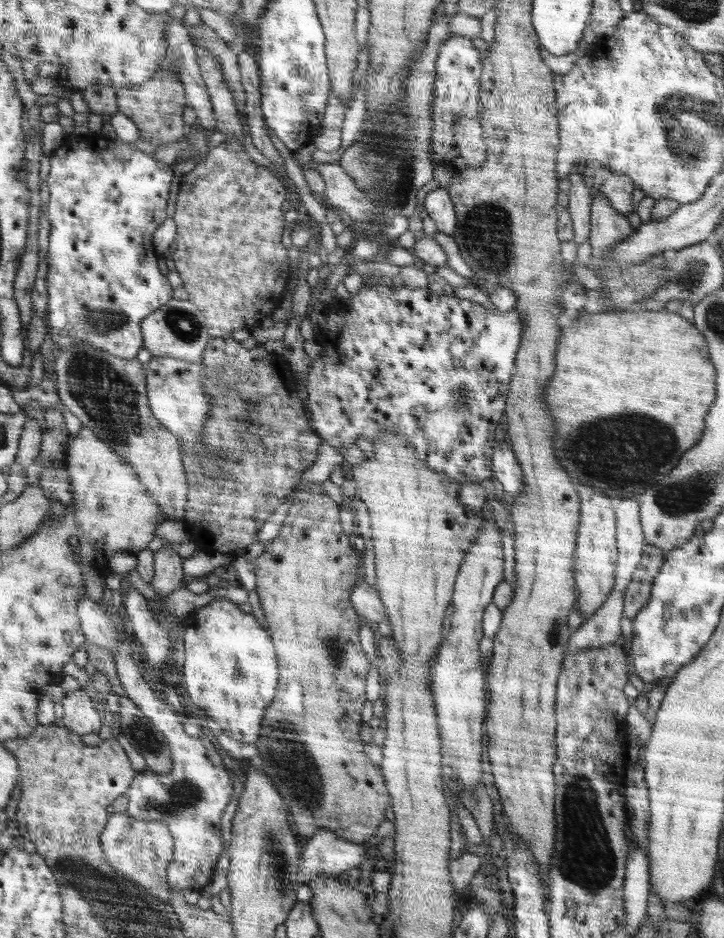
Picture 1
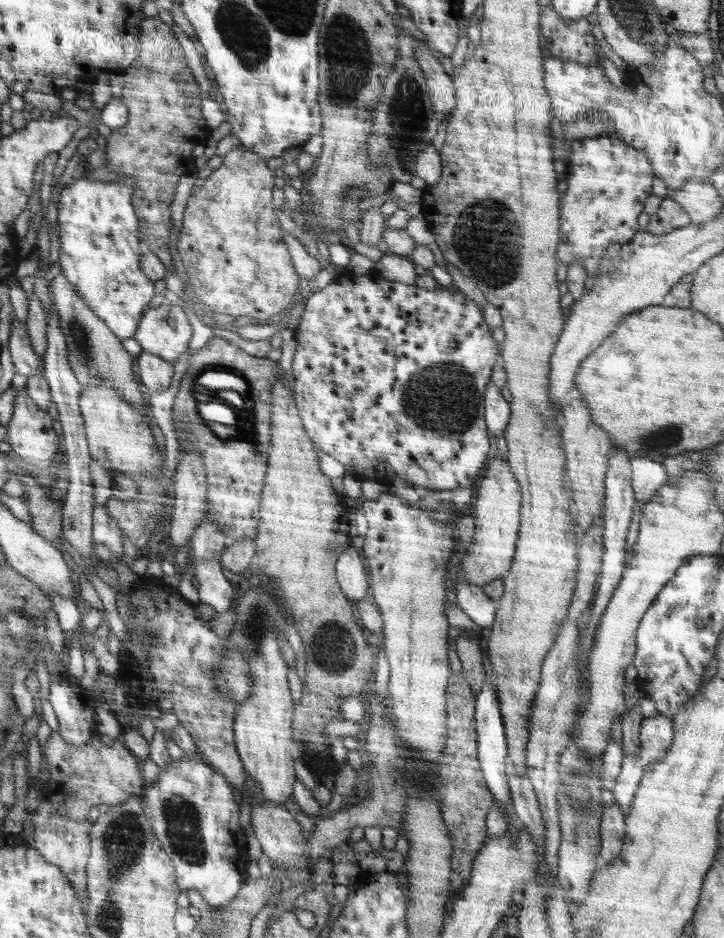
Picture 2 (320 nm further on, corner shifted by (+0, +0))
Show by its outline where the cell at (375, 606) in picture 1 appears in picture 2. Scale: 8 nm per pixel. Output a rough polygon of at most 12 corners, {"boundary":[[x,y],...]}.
{"boundary":[[355,548],[337,560],[341,591],[356,602],[370,595]]}

